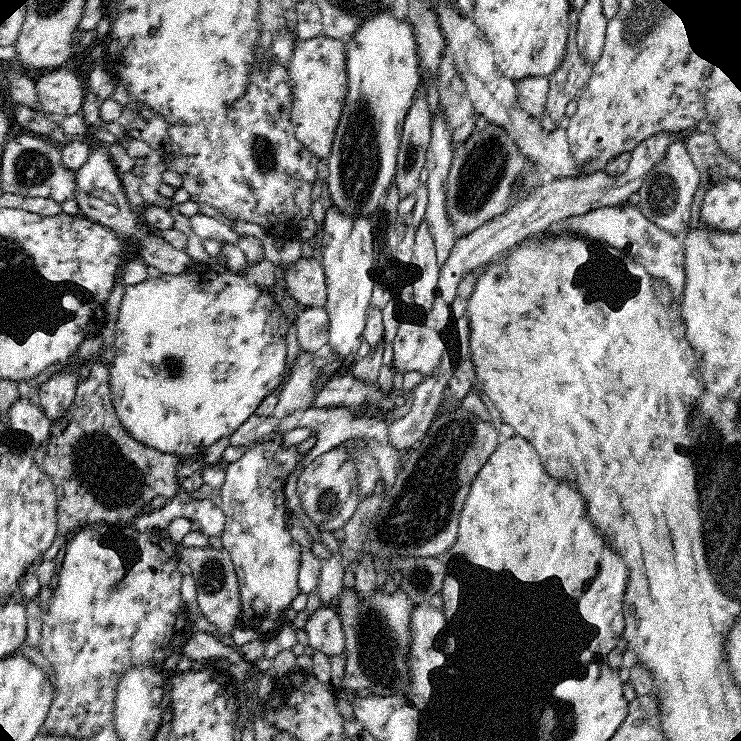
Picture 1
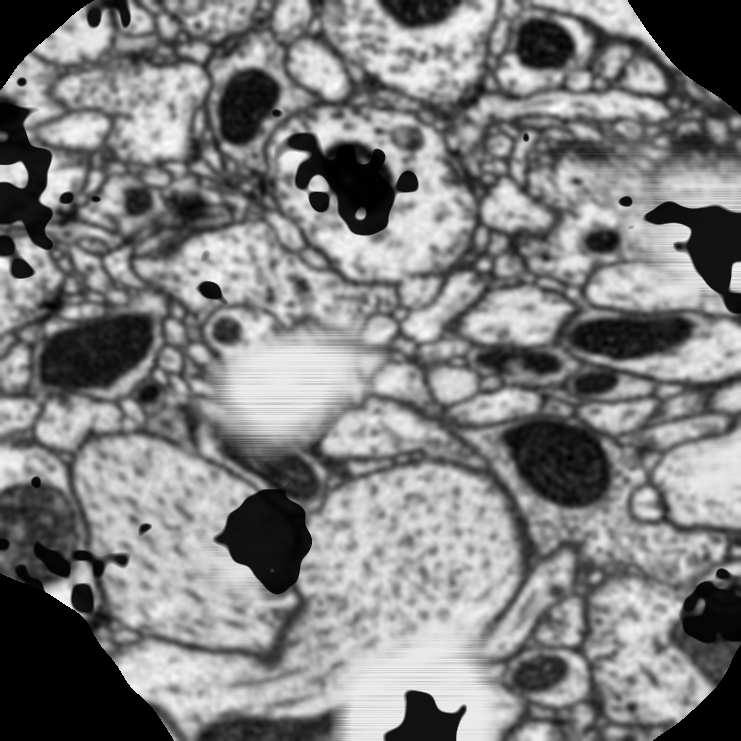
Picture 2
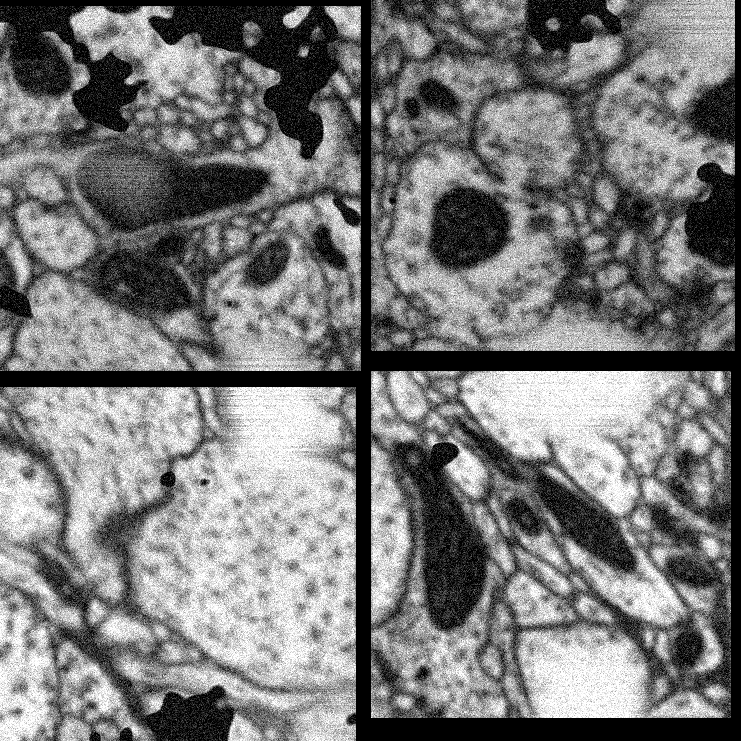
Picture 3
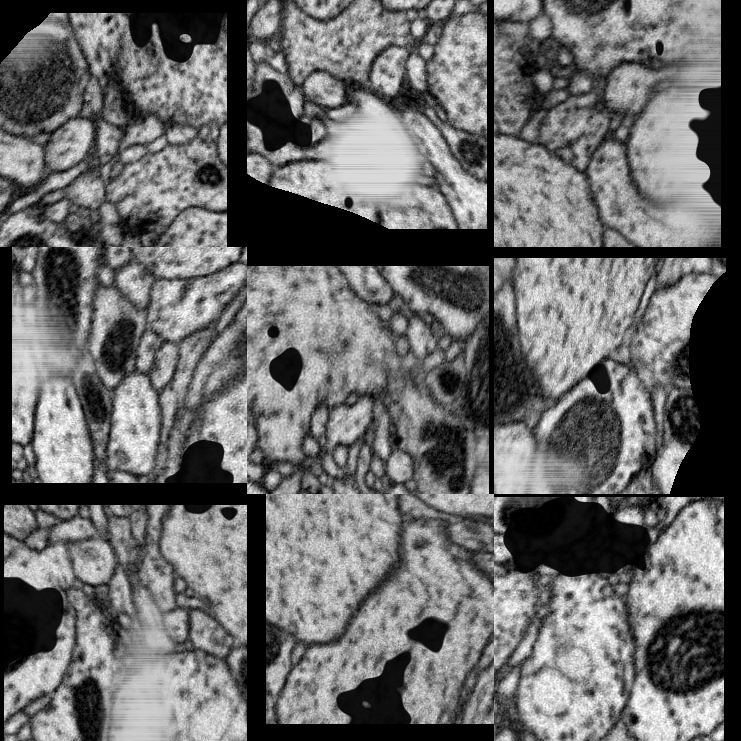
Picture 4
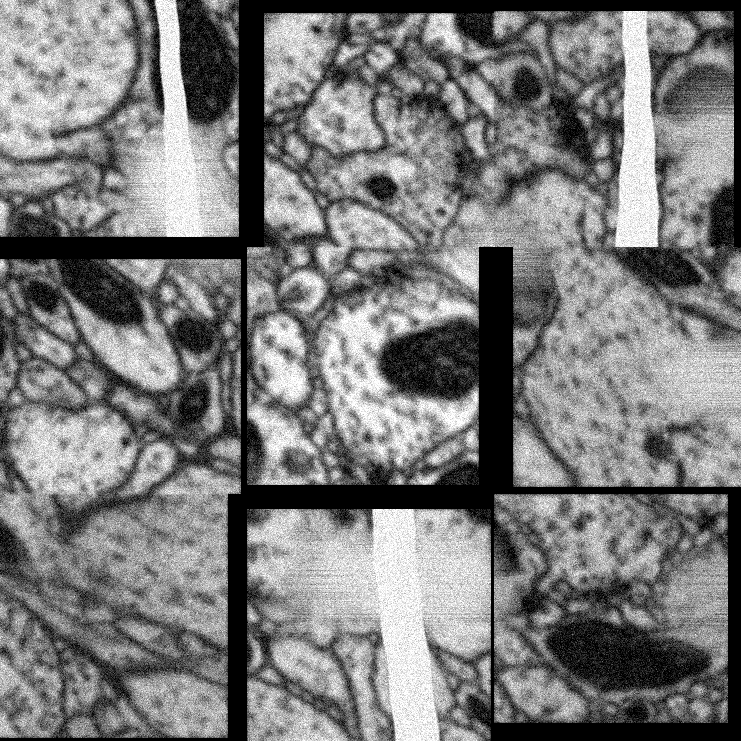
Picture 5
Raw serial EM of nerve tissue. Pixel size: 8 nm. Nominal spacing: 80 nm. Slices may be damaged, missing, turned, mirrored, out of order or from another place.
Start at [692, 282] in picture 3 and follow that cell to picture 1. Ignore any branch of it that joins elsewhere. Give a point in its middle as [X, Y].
[32, 172]

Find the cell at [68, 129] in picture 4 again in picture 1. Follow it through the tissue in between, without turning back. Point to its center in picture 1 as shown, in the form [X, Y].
[60, 91]

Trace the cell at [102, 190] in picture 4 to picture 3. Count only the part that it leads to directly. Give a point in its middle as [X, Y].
[714, 334]

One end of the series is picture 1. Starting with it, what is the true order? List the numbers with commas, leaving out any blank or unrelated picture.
1, 2, 5, 3, 4

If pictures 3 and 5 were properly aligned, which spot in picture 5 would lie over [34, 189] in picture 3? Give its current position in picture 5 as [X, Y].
[505, 658]

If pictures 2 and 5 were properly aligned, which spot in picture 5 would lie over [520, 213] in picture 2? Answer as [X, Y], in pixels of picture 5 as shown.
[344, 116]

